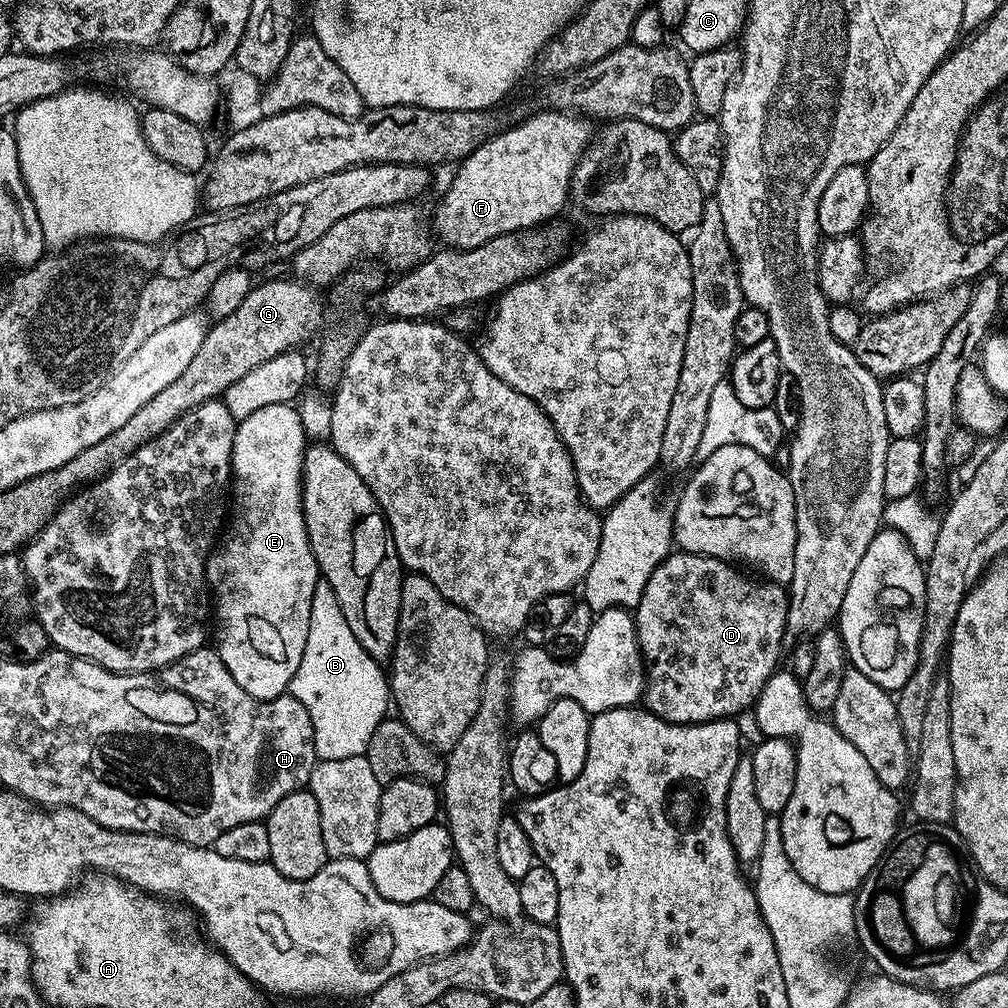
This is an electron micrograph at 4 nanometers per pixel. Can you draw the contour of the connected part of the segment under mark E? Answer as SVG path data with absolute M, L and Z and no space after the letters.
M291 403L263 406L262 409L254 411L245 420L237 423L236 437L232 447L234 503L230 508L230 523L223 533L218 547L206 561L206 580L210 585L211 595L214 597L214 616L215 619L216 616L220 619L220 644L218 643L220 657L226 670L230 670L230 674L234 674L234 682L238 682L238 686L242 686L242 690L246 690L246 694L250 694L255 700L272 700L276 696L282 696L288 692L288 684L294 678L294 674L302 662L302 650L306 650L306 634L310 634L310 602L314 598L316 581L321 579L320 567L316 564L312 553L304 521L302 467L305 447L306 435L300 421L300 413Z

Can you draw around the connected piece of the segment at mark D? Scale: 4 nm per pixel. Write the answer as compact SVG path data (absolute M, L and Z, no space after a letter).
M676 550L657 566L651 579L646 582L640 603L634 608L634 619L649 678L646 690L646 701L648 700L646 708L660 719L668 720L671 724L703 724L706 720L735 717L737 715L735 712L740 712L743 708L751 709L755 705L765 681L772 676L773 672L777 671L779 664L776 663L780 660L780 639L784 636L784 627L787 629L790 624L789 593L779 584L761 582L759 579L751 580L750 577L743 576L739 571L743 572L727 560L719 560L713 556L701 556L698 552Z

